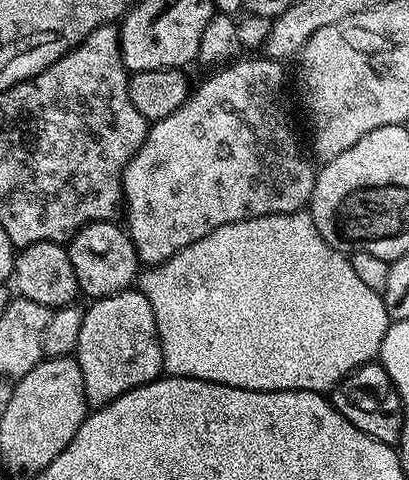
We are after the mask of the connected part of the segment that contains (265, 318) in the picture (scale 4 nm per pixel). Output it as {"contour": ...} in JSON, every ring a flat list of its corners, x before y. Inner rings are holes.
{"contour":[[308,211,275,213,254,219,242,219,238,223,226,223,226,227,218,227,210,231,210,235,202,235,198,243,190,243,190,247,182,247,178,255,166,259,162,264,145,268,139,278,138,288,146,295,146,299,150,299,150,307,154,307,154,319,160,336,164,368,171,376,193,377,250,391,269,393,287,389,309,389,315,393,327,394,335,389,336,384,352,370,360,365,375,362,379,358,382,339,390,324,383,296,377,290,366,287,366,283,362,283,362,279,358,279,358,275,354,272,351,260,341,250,326,243,326,239,322,239,311,212]]}

